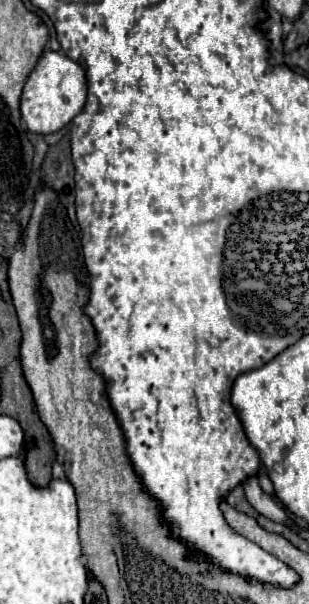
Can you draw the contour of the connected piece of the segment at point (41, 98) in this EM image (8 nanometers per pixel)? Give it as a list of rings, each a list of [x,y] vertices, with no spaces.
[[[46,51],[36,67],[32,69],[22,97],[20,97],[20,113],[30,133],[54,133],[68,125],[84,107],[86,103],[86,75],[84,69],[66,57],[64,53]]]

